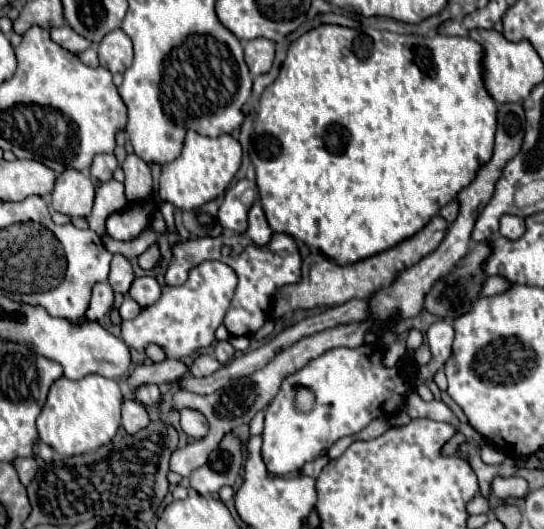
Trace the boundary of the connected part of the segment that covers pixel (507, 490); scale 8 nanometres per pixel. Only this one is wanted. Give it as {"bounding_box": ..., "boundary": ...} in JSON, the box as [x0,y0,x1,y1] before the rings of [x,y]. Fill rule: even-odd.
{"bounding_box":[492,476,528,500],"boundary":[[[496,476],[492,482],[494,488],[494,496],[502,498],[502,500],[510,500],[510,498],[522,498],[528,492],[528,482],[520,476]]]}

